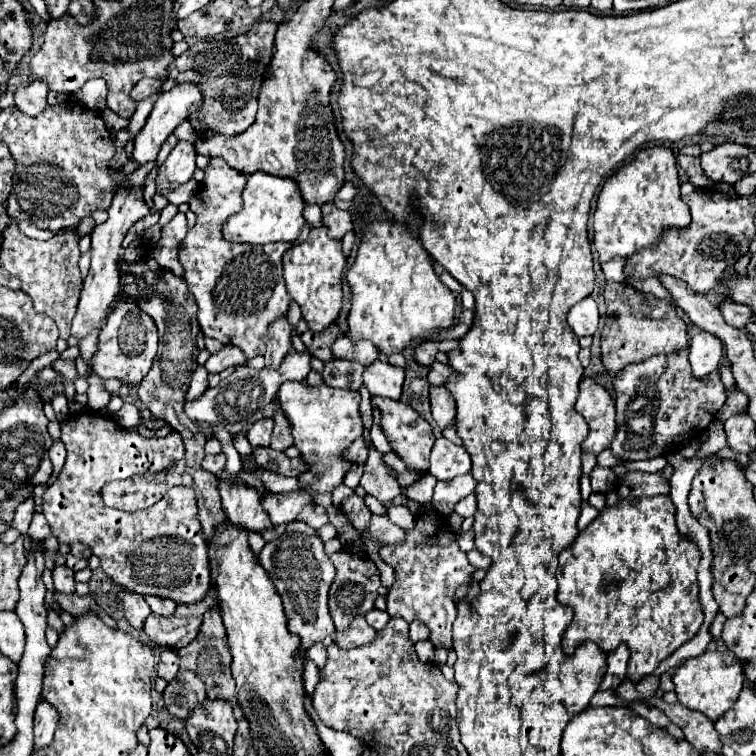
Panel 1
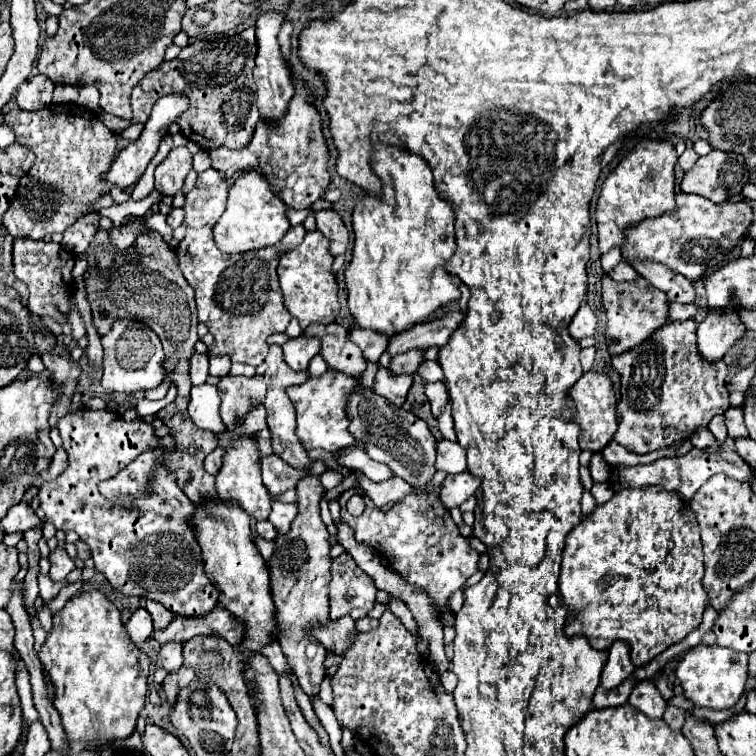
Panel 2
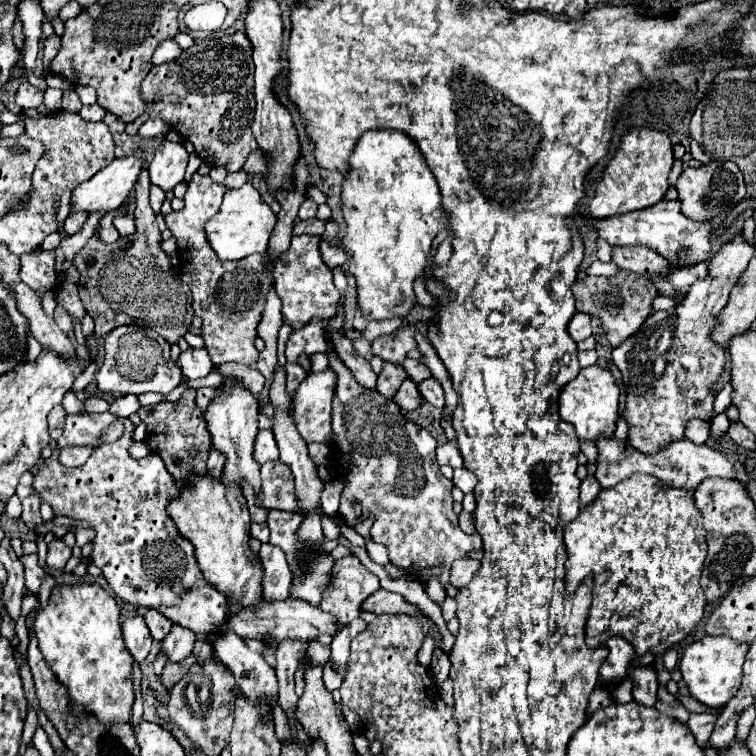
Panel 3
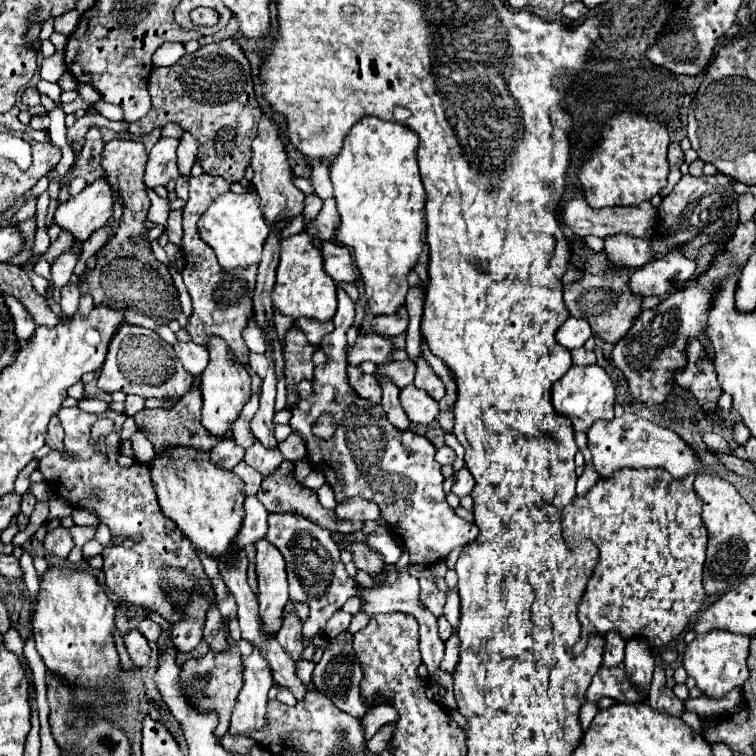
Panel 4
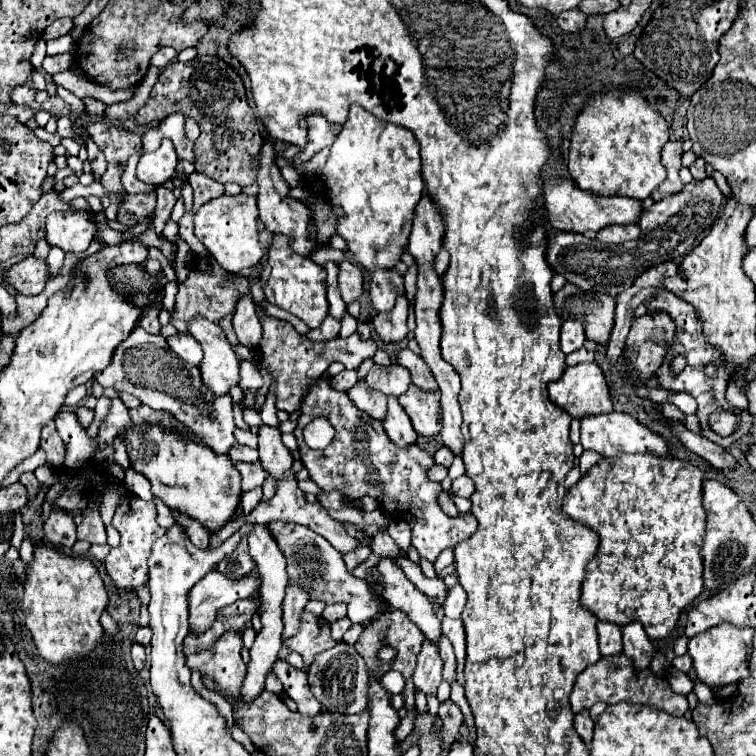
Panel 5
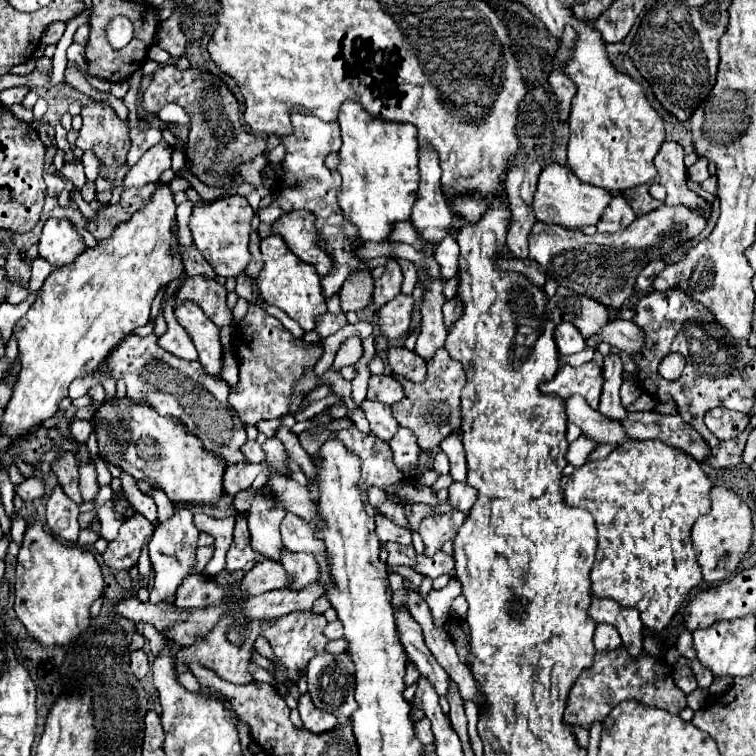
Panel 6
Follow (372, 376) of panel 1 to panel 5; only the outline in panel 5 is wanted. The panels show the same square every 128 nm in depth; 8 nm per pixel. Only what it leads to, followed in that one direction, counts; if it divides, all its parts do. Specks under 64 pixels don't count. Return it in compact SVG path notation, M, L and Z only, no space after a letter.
M410 386L398 402L420 436L432 438L440 432L440 392L424 392Z

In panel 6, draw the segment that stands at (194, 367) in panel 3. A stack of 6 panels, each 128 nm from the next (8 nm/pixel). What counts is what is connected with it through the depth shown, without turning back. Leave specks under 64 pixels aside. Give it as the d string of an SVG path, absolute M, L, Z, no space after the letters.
M175 295L164 306L164 320L168 324L168 330L158 338L158 346L164 348L166 352L174 354L176 358L182 358L182 360L198 360L196 348L194 348L188 332L184 332L184 328L180 328L180 324L174 318L174 300Z

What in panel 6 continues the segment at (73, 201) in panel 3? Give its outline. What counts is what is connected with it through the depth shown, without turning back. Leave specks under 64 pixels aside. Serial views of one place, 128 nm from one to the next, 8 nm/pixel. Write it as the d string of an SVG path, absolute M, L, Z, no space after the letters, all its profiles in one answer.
M48 218L44 232L38 240L38 256L48 260L52 266L72 264L76 256L86 250L82 238L76 234L66 218Z

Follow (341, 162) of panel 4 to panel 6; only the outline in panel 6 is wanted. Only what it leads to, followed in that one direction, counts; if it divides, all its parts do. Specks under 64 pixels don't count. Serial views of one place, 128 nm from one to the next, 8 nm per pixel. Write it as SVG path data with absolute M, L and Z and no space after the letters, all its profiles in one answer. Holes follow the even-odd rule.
M344 102L338 112L338 124L342 130L340 166L342 188L338 192L340 208L344 216L358 226L360 240L384 242L392 224L410 218L412 204L418 192L418 138L412 124L384 122L372 118L358 102ZM390 261L386 264L384 274L376 280L374 288L374 306L382 308L388 300L396 298L400 294L400 284L402 284L402 272L396 261Z

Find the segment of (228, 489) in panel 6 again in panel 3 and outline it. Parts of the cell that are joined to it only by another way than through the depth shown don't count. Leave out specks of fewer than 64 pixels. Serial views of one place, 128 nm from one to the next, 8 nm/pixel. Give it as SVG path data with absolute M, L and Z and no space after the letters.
M260 430L256 436L256 448L254 448L254 460L262 466L268 460L276 460L278 458L278 448L276 448L276 440L272 436L270 430Z

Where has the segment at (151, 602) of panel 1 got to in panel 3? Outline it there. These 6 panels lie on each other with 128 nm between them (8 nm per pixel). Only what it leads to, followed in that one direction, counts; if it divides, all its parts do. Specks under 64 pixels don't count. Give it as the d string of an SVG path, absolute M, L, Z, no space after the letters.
M148 610L144 616L144 622L150 628L150 634L154 640L164 640L164 636L172 628L172 622L168 622L168 618L160 616L160 612L156 612L156 610Z

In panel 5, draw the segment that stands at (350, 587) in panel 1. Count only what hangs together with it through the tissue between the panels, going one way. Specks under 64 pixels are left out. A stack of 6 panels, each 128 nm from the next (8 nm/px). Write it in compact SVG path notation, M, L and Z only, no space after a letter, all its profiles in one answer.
M340 618L340 620L336 620L336 622L332 622L330 624L330 630L332 630L332 638L338 642L338 640L342 640L342 634L348 630L352 626L352 622L348 620L348 618Z

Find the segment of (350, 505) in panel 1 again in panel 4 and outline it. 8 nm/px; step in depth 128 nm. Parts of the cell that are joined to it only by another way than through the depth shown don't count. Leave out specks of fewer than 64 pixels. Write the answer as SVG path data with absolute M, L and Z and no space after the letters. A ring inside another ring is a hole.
M338 286L338 310L332 318L334 332L324 336L320 348L326 352L328 362L314 368L312 396L300 400L292 408L290 426L302 436L308 450L308 460L314 470L322 472L326 484L334 490L336 502L350 496L372 500L380 506L380 514L390 530L402 538L402 544L410 550L410 562L436 564L444 560L454 548L470 544L478 536L478 526L466 522L454 514L448 506L442 490L444 476L440 464L434 460L436 448L424 436L414 432L396 430L382 406L374 406L368 400L356 396L346 378L346 330L354 322L354 302ZM330 412L336 420L336 434L330 440L318 440L310 428L318 414Z

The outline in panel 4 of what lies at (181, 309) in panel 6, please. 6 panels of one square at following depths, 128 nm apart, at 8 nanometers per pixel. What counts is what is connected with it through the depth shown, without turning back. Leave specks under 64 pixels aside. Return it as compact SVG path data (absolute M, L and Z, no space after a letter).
M212 336L206 348L210 352L210 362L204 368L202 380L200 380L200 392L204 398L202 424L212 436L222 438L224 432L230 430L234 420L240 416L242 406L250 400L250 376L246 368L236 360L236 356L232 356L232 350L228 348L228 344L224 344L224 340L220 340L218 336Z

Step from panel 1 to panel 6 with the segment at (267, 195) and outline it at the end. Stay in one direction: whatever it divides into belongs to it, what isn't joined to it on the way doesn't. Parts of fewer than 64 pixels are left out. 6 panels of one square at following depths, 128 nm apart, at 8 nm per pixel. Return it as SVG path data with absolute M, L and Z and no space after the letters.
M228 196L224 200L218 200L218 202L206 204L206 206L194 206L190 224L188 224L194 246L206 258L206 262L214 268L214 272L218 276L234 278L250 262L248 238L252 232L252 226L250 226L252 218L254 218L254 210L248 204L248 200L242 196Z

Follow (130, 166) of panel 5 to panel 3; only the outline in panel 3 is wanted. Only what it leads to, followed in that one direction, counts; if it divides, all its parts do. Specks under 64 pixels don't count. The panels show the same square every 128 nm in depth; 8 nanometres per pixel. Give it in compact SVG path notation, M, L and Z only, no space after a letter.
M194 174L184 196L184 210L164 214L164 222L176 238L182 280L192 292L194 314L202 318L202 338L214 366L224 362L252 366L258 362L254 338L256 326L262 318L266 292L272 286L272 268L266 266L266 256L252 254L240 262L222 262L218 260L216 252L212 252L204 234L204 224L218 212L224 192L224 184L216 184L210 176Z

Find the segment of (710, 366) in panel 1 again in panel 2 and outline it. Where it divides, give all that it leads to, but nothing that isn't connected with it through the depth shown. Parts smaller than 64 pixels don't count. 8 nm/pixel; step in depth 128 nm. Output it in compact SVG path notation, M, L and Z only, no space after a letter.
M728 304L720 314L708 314L698 324L698 348L704 360L720 360L746 334L746 326L740 320L738 310L740 308L736 308L736 304Z

